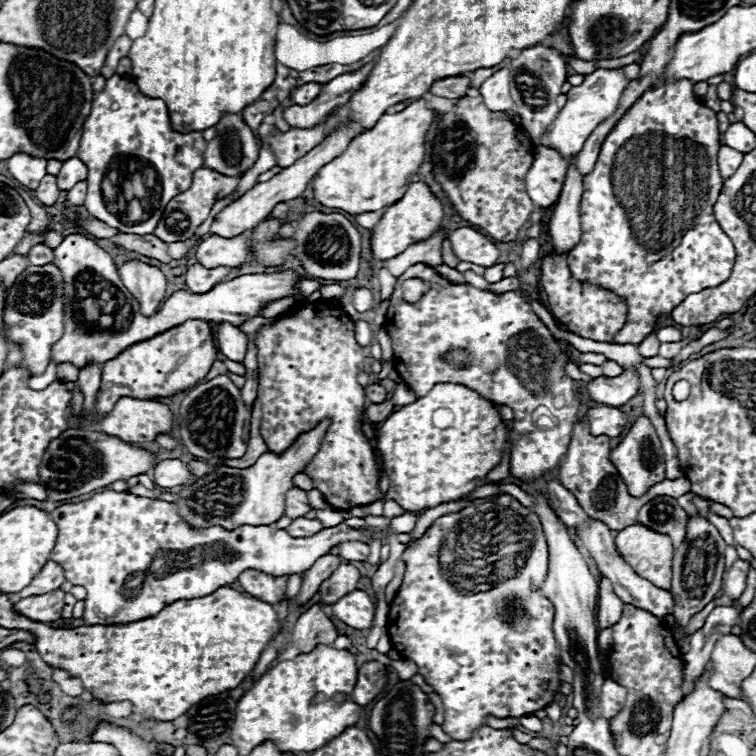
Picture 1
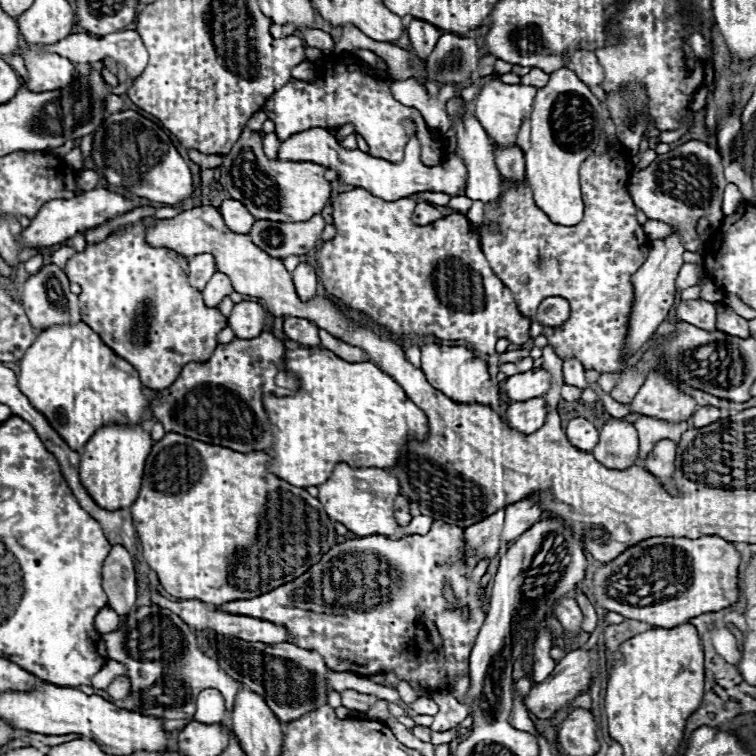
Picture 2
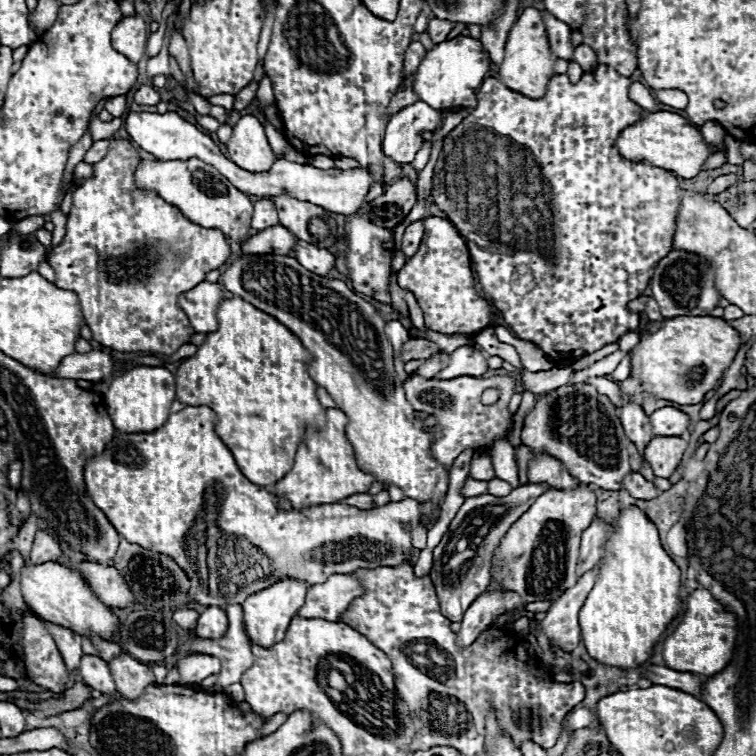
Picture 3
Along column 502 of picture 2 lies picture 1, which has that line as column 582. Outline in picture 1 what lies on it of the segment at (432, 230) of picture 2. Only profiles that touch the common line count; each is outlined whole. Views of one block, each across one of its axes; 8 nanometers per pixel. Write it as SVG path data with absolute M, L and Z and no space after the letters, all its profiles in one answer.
M550 254L542 260L542 288L548 294L550 312L554 318L570 332L594 340L594 342L614 342L614 334L624 326L626 322L626 302L616 296L614 292L580 284L566 262L564 254Z

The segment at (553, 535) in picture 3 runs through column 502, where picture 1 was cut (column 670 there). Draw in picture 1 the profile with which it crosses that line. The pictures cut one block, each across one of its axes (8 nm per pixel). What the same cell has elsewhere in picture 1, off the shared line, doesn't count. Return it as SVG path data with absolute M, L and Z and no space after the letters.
M632 524L620 530L614 542L618 554L636 574L662 590L670 590L674 546L668 534L648 530L644 524Z

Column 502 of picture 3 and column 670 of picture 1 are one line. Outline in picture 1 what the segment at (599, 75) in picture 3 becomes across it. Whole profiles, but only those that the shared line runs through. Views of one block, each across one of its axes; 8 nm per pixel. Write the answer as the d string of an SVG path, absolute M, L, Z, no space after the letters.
M680 80L674 84L666 84L660 86L656 90L648 90L624 116L622 120L616 124L616 128L608 134L608 138L604 140L602 148L600 148L600 156L596 160L596 166L590 174L584 176L584 194L580 200L580 228L582 228L582 238L580 242L570 250L568 254L568 266L572 270L572 276L580 282L590 282L592 286L600 286L604 290L614 292L616 296L624 298L626 306L628 306L628 316L626 322L622 326L622 330L616 334L614 342L618 344L640 344L646 336L652 334L656 320L660 316L670 320L670 314L676 306L680 306L686 296L696 294L704 288L714 288L720 286L722 282L728 280L734 260L736 260L736 250L732 240L724 234L724 230L720 228L720 224L714 218L714 204L720 196L722 190L722 176L718 172L718 150L720 150L720 130L718 130L718 120L716 120L716 112L710 110L708 106L704 106L704 102L700 102L692 90L692 82L690 80Z

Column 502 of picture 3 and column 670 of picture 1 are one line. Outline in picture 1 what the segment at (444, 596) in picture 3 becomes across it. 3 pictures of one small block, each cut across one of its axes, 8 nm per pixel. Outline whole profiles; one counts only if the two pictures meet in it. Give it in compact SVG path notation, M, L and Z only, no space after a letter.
M656 496L654 500L650 500L648 504L644 504L638 510L638 522L656 530L656 532L668 534L672 538L674 548L678 548L680 542L684 540L684 534L686 534L688 516L678 506L676 498Z

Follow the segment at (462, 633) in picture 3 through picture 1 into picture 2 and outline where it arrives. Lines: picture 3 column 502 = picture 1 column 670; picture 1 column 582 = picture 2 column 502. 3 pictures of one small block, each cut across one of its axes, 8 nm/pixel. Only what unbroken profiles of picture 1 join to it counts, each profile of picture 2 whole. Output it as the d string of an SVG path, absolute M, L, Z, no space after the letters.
M524 498L516 504L510 504L506 508L506 516L504 516L504 528L502 528L502 544L510 544L514 542L520 534L524 534L524 530L528 530L528 526L532 526L532 522L538 522L542 518L542 508L540 508L540 500L538 498Z

